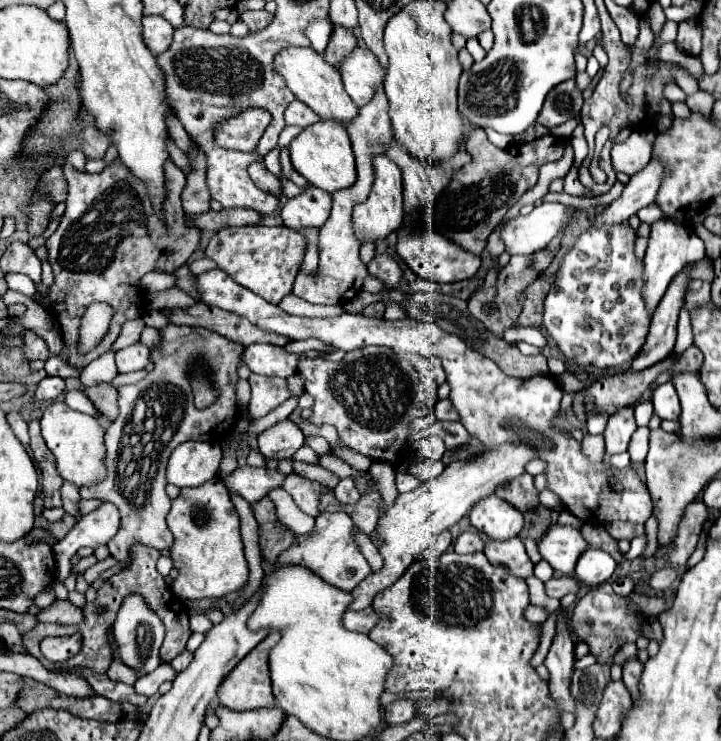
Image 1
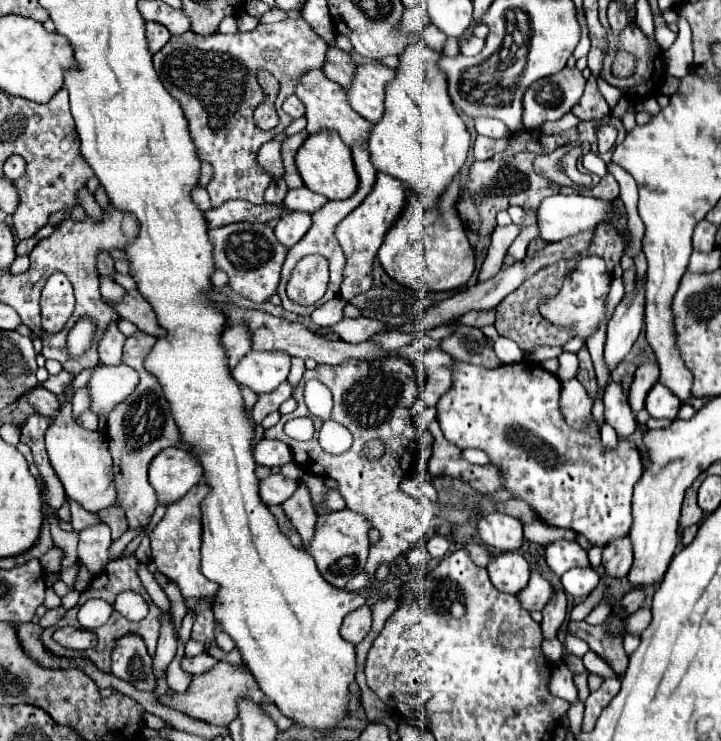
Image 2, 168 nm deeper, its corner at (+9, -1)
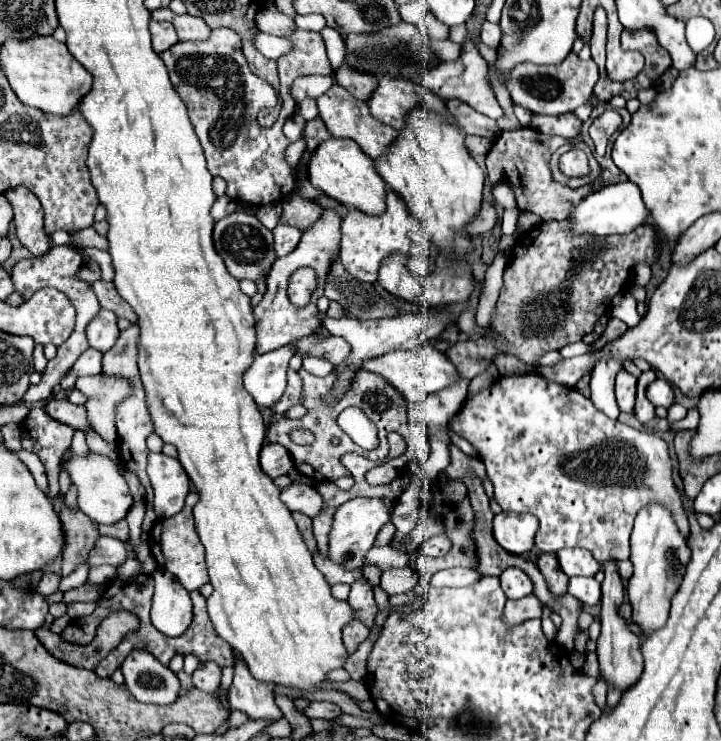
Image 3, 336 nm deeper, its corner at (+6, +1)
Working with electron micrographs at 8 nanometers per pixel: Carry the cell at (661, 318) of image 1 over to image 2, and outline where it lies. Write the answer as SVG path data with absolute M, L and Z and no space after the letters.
M654 361L642 363L638 367L638 371L634 373L634 383L630 385L630 397L628 397L634 413L638 413L644 407L648 391L658 383L658 375L660 375L660 371L658 371L658 365Z

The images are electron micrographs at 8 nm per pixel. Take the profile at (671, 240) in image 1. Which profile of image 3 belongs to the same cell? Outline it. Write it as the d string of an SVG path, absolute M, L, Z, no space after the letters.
M601 357L591 373L591 401L599 411L603 411L611 419L619 417L619 407L615 403L613 385L621 369L623 369L621 359Z

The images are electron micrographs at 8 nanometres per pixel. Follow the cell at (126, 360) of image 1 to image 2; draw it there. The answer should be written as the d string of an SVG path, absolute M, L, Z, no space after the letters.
M110 323L106 329L104 337L98 343L98 353L100 353L100 363L102 365L118 365L122 363L122 345L126 337L118 331L116 323Z

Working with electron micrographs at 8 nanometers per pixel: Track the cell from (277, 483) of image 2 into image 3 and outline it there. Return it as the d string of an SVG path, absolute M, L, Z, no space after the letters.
M291 483L289 487L285 487L281 491L281 501L287 505L289 511L301 511L301 513L307 513L309 517L315 517L323 507L323 501L317 489L303 483Z

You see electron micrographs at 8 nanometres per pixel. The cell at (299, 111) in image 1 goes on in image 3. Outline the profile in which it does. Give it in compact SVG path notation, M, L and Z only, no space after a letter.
M299 77L297 81L293 81L291 85L291 95L295 99L295 103L301 103L303 99L317 99L319 95L323 95L331 85L333 85L333 77Z

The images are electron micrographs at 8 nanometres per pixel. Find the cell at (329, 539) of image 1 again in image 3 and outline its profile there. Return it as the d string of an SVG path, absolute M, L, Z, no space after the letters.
M351 499L343 503L333 515L333 523L329 531L329 559L347 571L361 569L367 551L373 547L375 535L389 519L391 515L381 499Z

